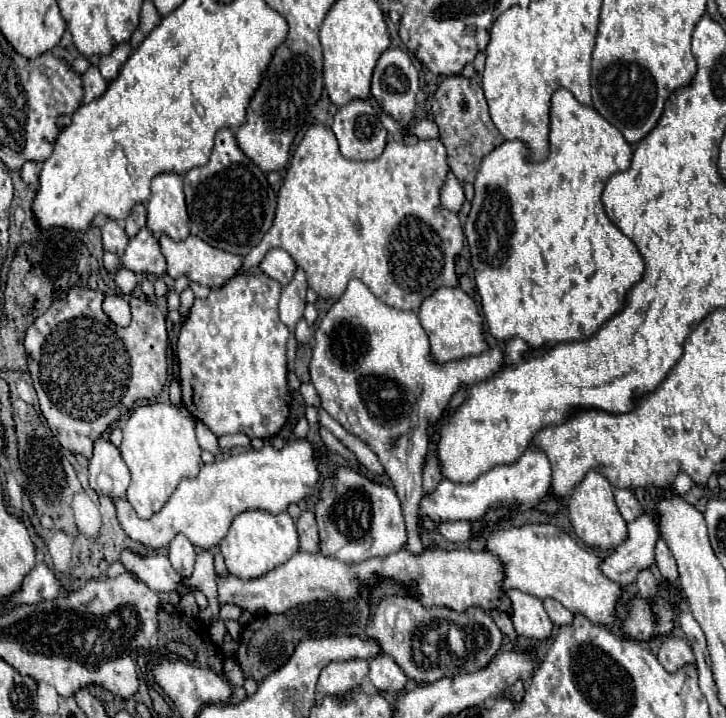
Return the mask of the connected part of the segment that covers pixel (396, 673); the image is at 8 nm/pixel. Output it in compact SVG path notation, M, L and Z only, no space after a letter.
M385 654L369 662L369 678L379 692L389 692L389 694L401 692L407 684L407 676L403 674L403 670L395 664L393 658Z

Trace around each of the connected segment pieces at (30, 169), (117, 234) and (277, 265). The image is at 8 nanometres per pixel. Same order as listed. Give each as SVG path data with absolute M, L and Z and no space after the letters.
M25 162L21 168L21 178L23 178L23 182L27 182L27 186L31 190L37 188L37 172L39 172L39 168L35 162Z
M107 220L107 224L101 228L101 234L103 234L103 248L121 258L129 244L129 236L125 234L123 226L117 220Z
M273 248L265 254L261 268L265 274L269 274L273 280L277 280L281 286L287 286L293 280L293 274L297 270L295 260L285 252L283 248Z

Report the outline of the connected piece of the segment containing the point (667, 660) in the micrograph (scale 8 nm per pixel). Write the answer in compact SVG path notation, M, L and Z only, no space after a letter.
M669 636L663 640L663 644L657 652L657 658L667 672L675 672L675 670L683 668L685 664L695 662L691 646L683 638L675 638L675 636Z

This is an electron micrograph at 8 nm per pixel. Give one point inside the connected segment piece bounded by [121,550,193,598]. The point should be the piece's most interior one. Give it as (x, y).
(156, 572)

